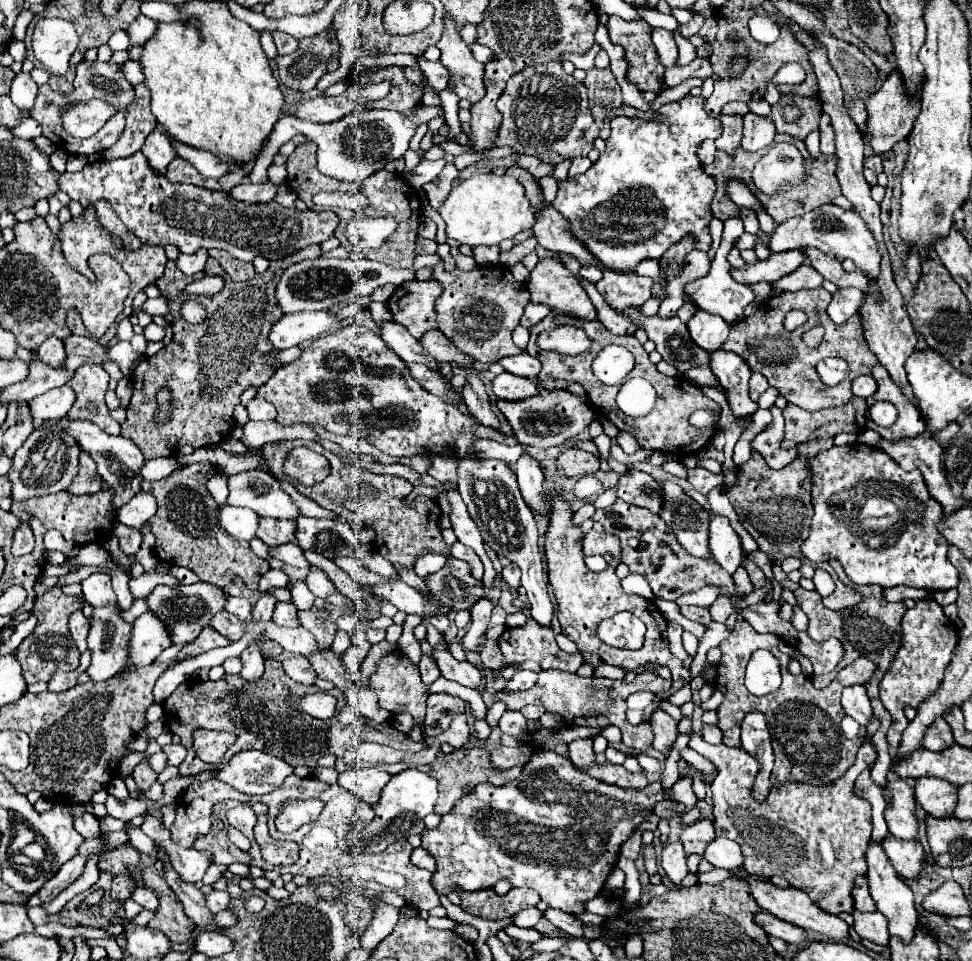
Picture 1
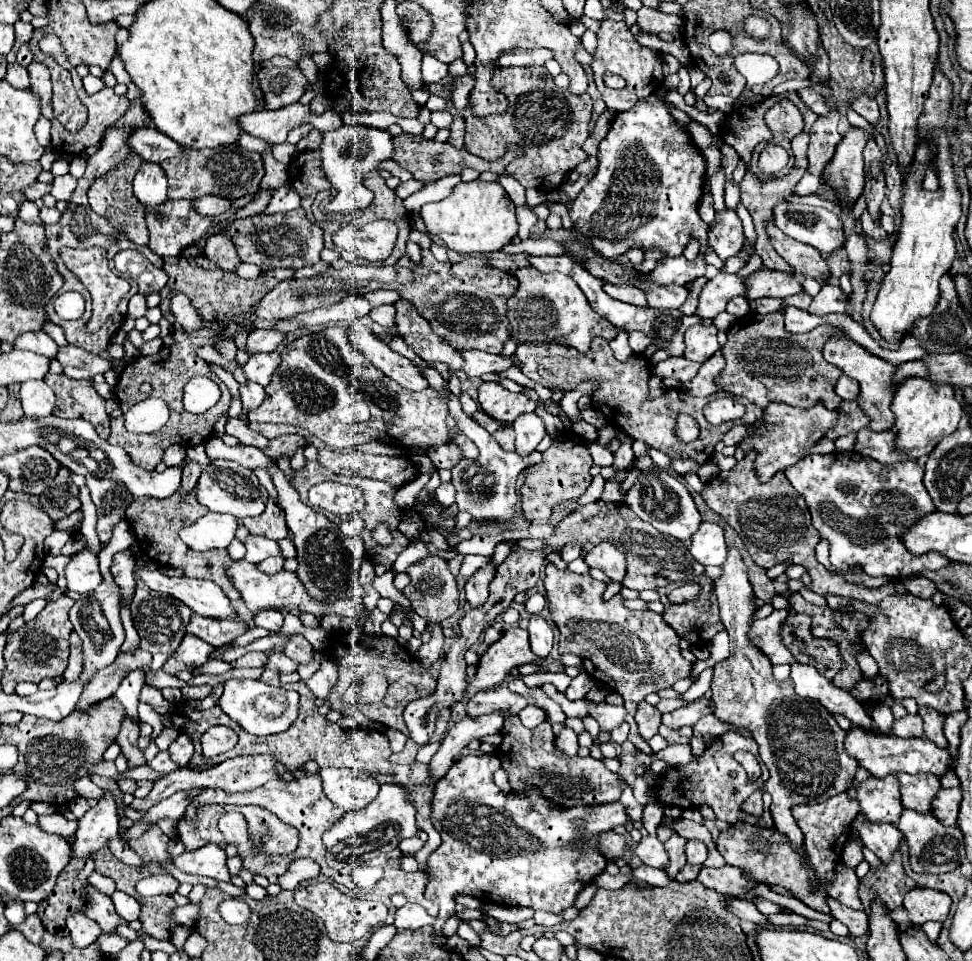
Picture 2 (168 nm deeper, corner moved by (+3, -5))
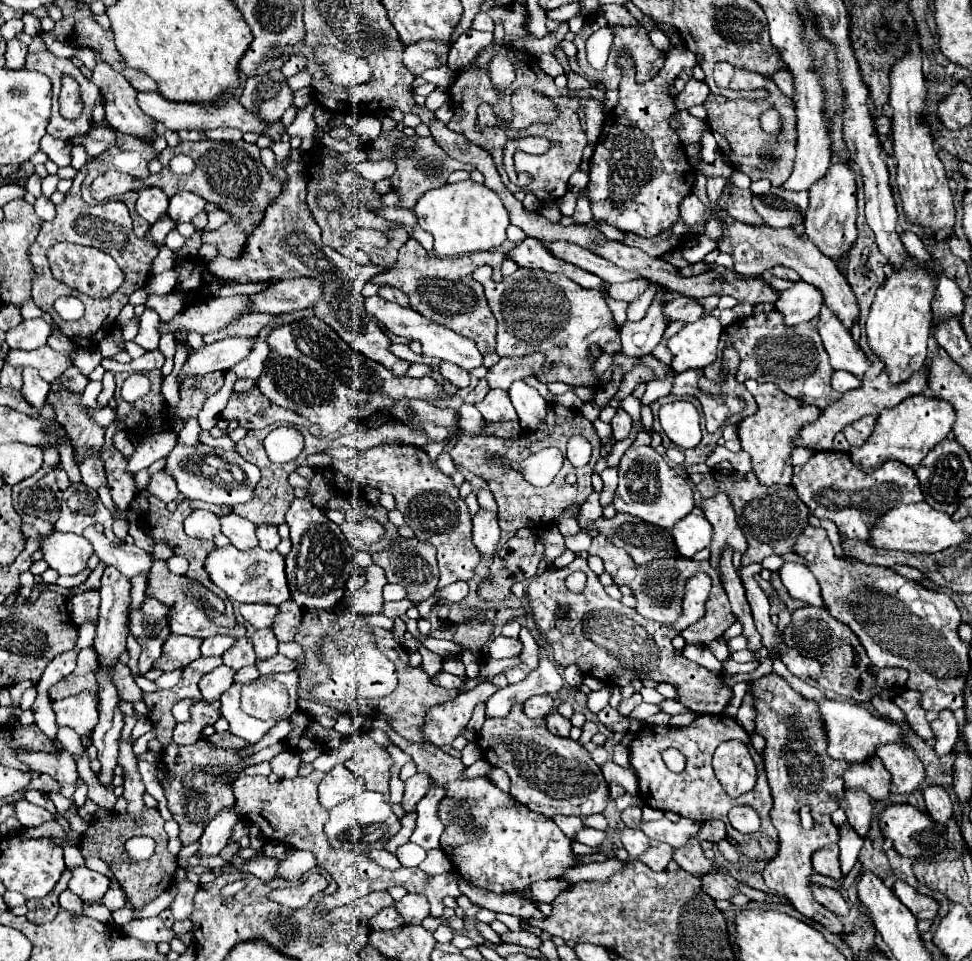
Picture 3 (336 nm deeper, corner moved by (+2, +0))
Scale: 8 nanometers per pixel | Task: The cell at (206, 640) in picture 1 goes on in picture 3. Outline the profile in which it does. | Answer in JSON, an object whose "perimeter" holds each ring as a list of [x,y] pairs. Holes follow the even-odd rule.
{"perimeter":[[[171,634],[167,638],[167,642],[163,642],[163,654],[161,654],[159,662],[155,662],[153,668],[159,668],[163,672],[173,672],[173,670],[185,668],[187,664],[191,664],[193,660],[197,660],[201,656],[199,654],[201,642],[203,640],[199,640],[199,638]]]}

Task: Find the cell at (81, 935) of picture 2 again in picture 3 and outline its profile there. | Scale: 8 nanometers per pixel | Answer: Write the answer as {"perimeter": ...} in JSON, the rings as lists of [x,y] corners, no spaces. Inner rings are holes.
{"perimeter":[[[65,890],[59,898],[59,904],[65,908],[65,910],[71,910],[73,914],[81,914],[81,906],[83,902],[79,902],[79,896],[77,894],[71,894],[71,890]]]}

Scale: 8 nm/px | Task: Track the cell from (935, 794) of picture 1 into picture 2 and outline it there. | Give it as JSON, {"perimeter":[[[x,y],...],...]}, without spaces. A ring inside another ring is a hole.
{"perimeter":[[[900,773],[898,779],[900,779],[902,805],[912,811],[932,813],[934,795],[942,789],[940,779],[930,773],[918,773],[918,775]]]}

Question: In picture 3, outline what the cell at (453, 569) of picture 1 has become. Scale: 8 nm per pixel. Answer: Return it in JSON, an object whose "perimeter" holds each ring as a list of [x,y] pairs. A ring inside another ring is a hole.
{"perimeter":[[[399,538],[391,544],[391,548],[371,554],[371,558],[373,558],[373,564],[377,564],[385,570],[385,576],[389,582],[403,584],[407,588],[407,598],[419,604],[419,602],[427,600],[429,596],[433,596],[433,592],[437,590],[439,568],[437,568],[435,554],[437,554],[437,550],[427,542],[421,542],[417,538],[411,538],[411,540]]]}

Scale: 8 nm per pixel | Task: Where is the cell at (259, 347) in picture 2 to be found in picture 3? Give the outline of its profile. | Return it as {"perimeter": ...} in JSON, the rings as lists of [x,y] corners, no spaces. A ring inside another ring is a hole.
{"perimeter":[[[225,338],[215,344],[203,346],[199,350],[193,350],[189,358],[185,360],[181,372],[179,372],[179,384],[183,384],[189,376],[203,376],[209,372],[227,372],[237,362],[241,362],[253,346],[253,338]]]}

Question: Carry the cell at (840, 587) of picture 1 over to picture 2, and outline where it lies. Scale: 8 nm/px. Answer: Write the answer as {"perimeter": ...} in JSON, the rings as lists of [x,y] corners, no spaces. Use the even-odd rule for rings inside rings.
{"perimeter":[[[748,451],[746,457],[736,463],[734,469],[720,471],[710,483],[706,483],[702,497],[704,497],[706,505],[710,509],[714,509],[718,515],[722,515],[722,519],[742,537],[742,541],[756,565],[770,569],[780,561],[800,563],[808,569],[808,574],[811,576],[811,590],[823,597],[827,594],[839,595],[868,601],[875,605],[880,603],[880,599],[886,599],[890,595],[908,593],[900,581],[894,581],[894,583],[886,583],[878,589],[864,589],[863,596],[859,597],[855,585],[844,581],[844,577],[838,573],[830,573],[822,564],[818,563],[816,555],[814,555],[814,547],[820,539],[818,539],[818,531],[810,523],[810,513],[808,513],[804,499],[794,491],[794,487],[790,485],[790,481],[786,479],[784,473],[774,475],[766,483],[760,483],[758,473],[754,471],[754,459],[756,459],[754,451]]]}

